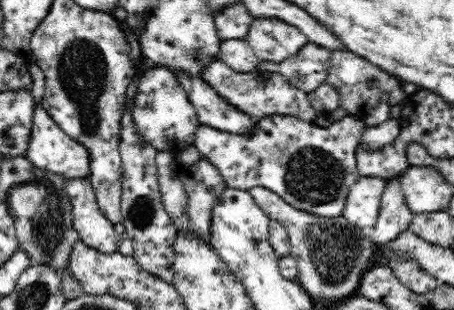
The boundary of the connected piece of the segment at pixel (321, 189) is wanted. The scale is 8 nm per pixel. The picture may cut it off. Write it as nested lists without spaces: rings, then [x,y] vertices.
[[[272,115],[254,120],[256,128],[251,135],[229,135],[221,130],[200,125],[195,132],[194,146],[203,159],[219,170],[229,188],[249,190],[254,186],[261,186],[273,190],[299,210],[319,217],[341,216],[349,189],[360,178],[355,150],[360,146],[364,129],[367,127],[363,118],[348,115],[341,121],[334,121],[327,128],[319,128],[290,115]]]

